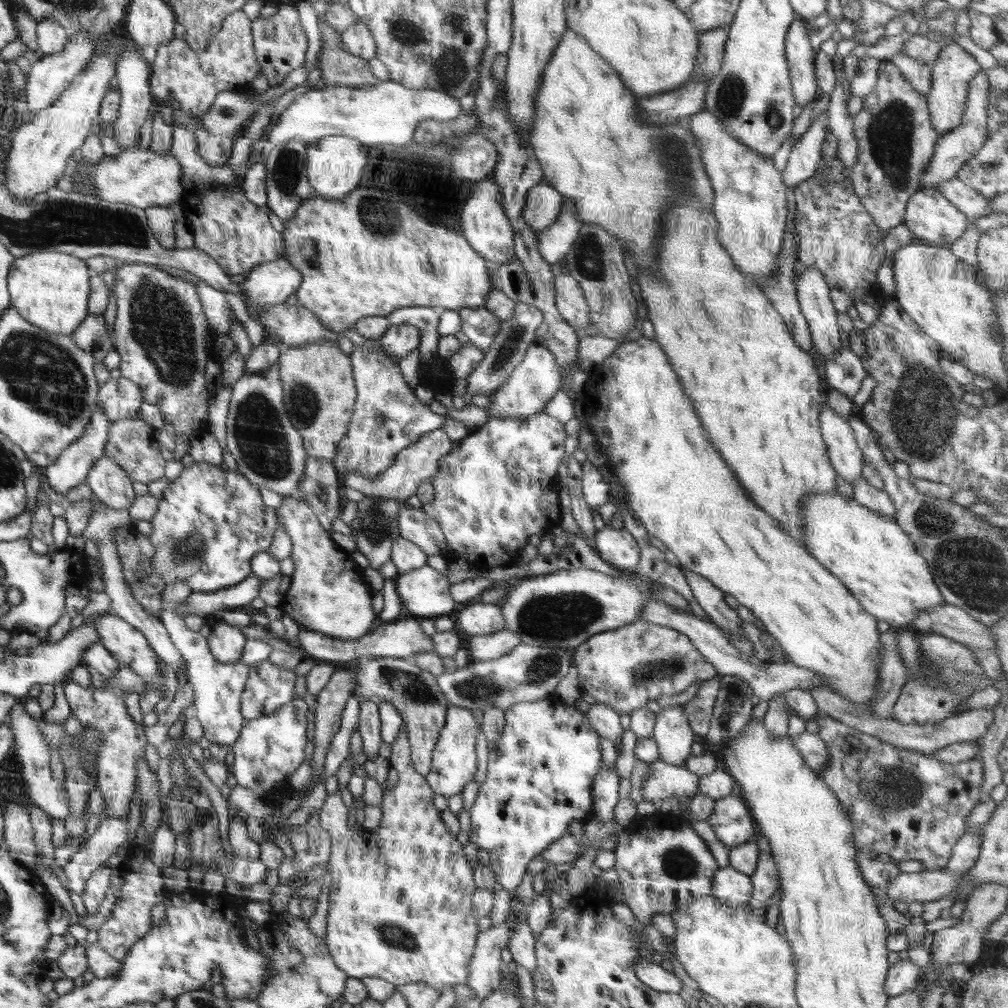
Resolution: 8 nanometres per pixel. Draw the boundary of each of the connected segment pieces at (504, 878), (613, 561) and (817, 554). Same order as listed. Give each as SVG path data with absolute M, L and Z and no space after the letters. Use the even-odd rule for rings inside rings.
M555 695L547 696L536 702L520 702L518 704L513 704L505 714L505 727L503 728L503 733L500 735L497 745L495 744L493 750L489 751L490 759L487 768L487 777L484 779L484 782L480 784L478 796L472 808L470 808L471 832L469 835L469 842L472 842L472 844L478 848L484 848L484 850L488 852L488 856L490 857L489 866L495 874L498 884L500 884L505 891L513 892L521 883L524 874L526 874L527 864L533 858L540 856L541 852L545 848L548 848L555 840L568 835L568 826L570 826L570 822L573 820L581 821L584 816L588 814L590 808L592 808L593 798L591 795L591 787L593 786L593 780L601 769L603 756L600 750L600 736L596 730L592 728L592 725L588 723L588 718L585 714L579 712L574 704L569 705Z
M617 523L597 530L592 545L606 563L616 569L634 571L640 560L638 543Z
M837 490L826 496L810 496L802 509L805 548L848 588L862 608L872 616L888 622L890 627L910 626L913 618L922 611L945 601L934 583L927 560L916 552L910 537L894 520L876 514L870 508L855 502L853 498L840 496Z

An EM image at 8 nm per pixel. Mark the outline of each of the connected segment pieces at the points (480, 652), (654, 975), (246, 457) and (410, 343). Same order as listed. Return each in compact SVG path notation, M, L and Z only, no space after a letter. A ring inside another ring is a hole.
M506 629L468 637L467 641L470 660L474 661L500 658L520 644L518 635Z
M650 958L636 959L632 970L640 982L657 992L679 994L682 990L683 984L675 974L666 971Z
M273 364L269 370L242 375L232 385L226 441L228 452L236 460L241 476L258 488L270 488L289 497L298 494L308 454L304 451L301 434L292 427L288 418L278 370L279 366Z
M408 325L388 327L388 330L378 338L383 352L396 358L405 358L412 350L421 345L421 334L418 328Z

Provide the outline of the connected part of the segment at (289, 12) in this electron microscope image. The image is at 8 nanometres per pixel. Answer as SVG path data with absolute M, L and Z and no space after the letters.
M282 3L278 6L278 12L270 19L263 19L259 16L252 20L251 32L255 57L261 72L268 79L270 88L278 87L292 70L303 66L307 51L307 38L302 31L302 23L300 23L295 4Z

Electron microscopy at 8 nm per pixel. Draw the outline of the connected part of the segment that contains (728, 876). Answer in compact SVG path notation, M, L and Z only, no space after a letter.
M730 865L715 872L712 884L711 894L730 907L747 906L751 900L753 884L750 877Z

